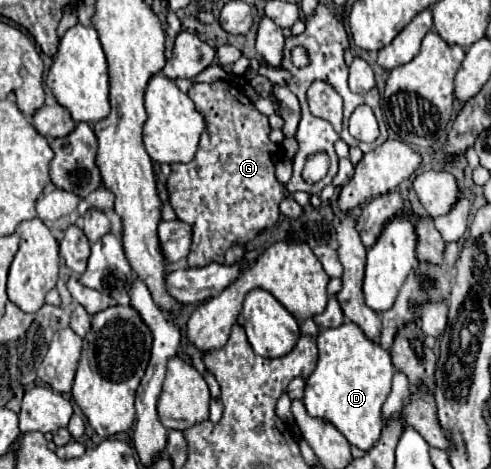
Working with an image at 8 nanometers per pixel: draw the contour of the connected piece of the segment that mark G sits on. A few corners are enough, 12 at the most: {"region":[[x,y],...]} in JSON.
{"region":[[227,82],[193,84],[199,150],[171,164],[189,266],[279,218],[281,146]]}

